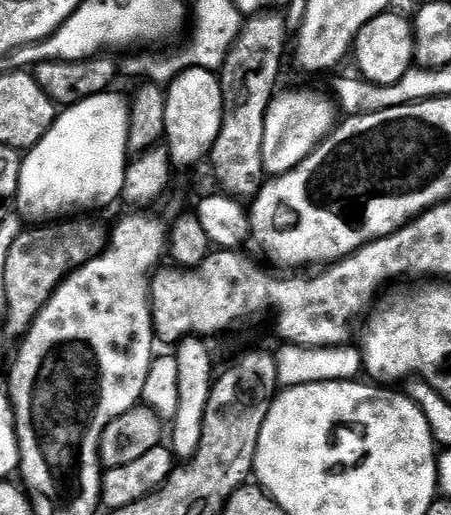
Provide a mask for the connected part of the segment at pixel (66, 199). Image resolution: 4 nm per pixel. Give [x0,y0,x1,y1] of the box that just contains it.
[25,91,130,221]

